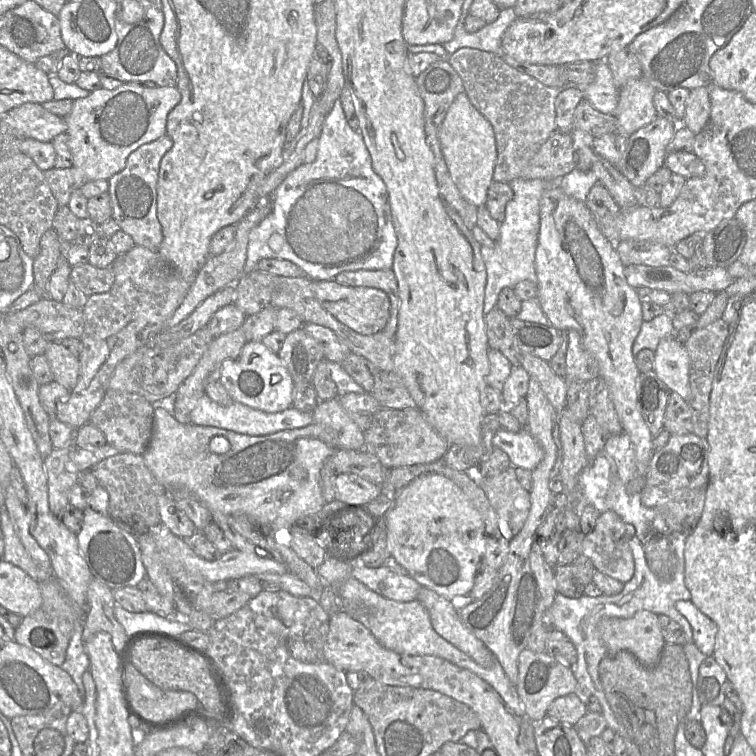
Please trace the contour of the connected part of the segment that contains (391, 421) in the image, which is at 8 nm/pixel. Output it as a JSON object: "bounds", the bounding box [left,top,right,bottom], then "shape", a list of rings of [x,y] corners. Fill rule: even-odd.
{"bounds":[364,408,450,468],"shape":[[[381,408],[372,418],[370,427],[364,431],[364,451],[375,455],[386,468],[425,464],[442,459],[450,444],[428,423],[418,409]]]}

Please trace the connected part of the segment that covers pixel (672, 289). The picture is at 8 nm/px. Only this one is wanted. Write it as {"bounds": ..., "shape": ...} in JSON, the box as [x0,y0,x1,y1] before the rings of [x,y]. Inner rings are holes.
{"bounds":[624,265,734,294],"shape":[[[629,265],[624,269],[625,277],[632,288],[649,287],[669,294],[697,291],[725,291],[734,278],[726,268],[707,267],[684,273],[672,266]]]}

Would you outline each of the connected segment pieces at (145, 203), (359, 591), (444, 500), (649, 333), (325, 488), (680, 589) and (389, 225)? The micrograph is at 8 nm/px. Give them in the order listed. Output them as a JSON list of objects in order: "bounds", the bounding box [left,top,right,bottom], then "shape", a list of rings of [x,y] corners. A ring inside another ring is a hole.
[{"bounds":[108,135,173,250],"shape":[[[168,135],[140,146],[129,155],[124,169],[108,180],[111,219],[132,237],[137,246],[151,250],[157,250],[163,240],[162,227],[157,217],[157,182],[161,160],[172,146],[173,141]]]},{"bounds":[317,556,524,717],"shape":[[[327,556],[322,565],[317,568],[317,572],[324,583],[336,588],[343,600],[343,610],[368,628],[382,646],[404,655],[437,656],[470,670],[490,684],[512,712],[524,717],[516,686],[510,682],[498,661],[494,661],[490,667],[482,667],[434,630],[429,613],[420,601],[400,602],[372,591],[352,576],[352,565],[353,562],[345,562]]]},{"bounds":[384,474,485,600],"shape":[[[426,474],[415,478],[393,500],[384,515],[390,555],[407,570],[410,577],[448,600],[470,594],[485,553],[485,524],[481,514],[451,479],[442,474]]]},{"bounds":[632,310,675,357],"shape":[[[668,310],[650,321],[643,321],[640,332],[632,346],[634,357],[645,348],[655,353],[659,342],[664,338],[675,336],[675,333],[672,314]]]},{"bounds":[321,449,359,504],"shape":[[[338,449],[325,462],[321,469],[321,489],[325,504],[336,499],[334,480],[336,475],[350,473],[351,466],[359,451]]]},{"bounds":[545,432,693,704],"shape":[[[622,432],[617,435],[610,435],[606,440],[604,448],[585,466],[578,477],[578,486],[581,496],[587,503],[594,506],[600,514],[606,511],[615,512],[620,518],[635,528],[635,535],[630,539],[635,571],[633,577],[624,583],[623,590],[617,595],[602,594],[596,597],[583,595],[579,598],[569,598],[557,593],[551,607],[545,613],[545,622],[553,629],[562,631],[574,644],[577,651],[577,662],[572,665],[573,673],[577,681],[574,694],[585,704],[589,698],[596,697],[595,684],[600,683],[599,664],[608,654],[608,650],[602,643],[597,629],[598,623],[607,617],[631,618],[640,610],[648,610],[656,615],[667,615],[684,627],[687,640],[693,641],[692,628],[688,620],[676,609],[676,602],[679,600],[690,600],[691,594],[685,585],[684,571],[684,549],[688,536],[682,536],[676,530],[669,527],[662,516],[662,511],[655,508],[648,508],[641,502],[641,493],[628,493],[626,486],[628,482],[638,474],[636,466],[636,456],[629,436]]]},{"bounds":[243,99,398,281],"shape":[[[340,99],[335,101],[325,116],[318,140],[316,159],[312,163],[301,164],[286,176],[271,196],[271,212],[250,231],[243,274],[256,270],[259,261],[266,258],[291,261],[303,270],[304,275],[318,281],[333,280],[345,271],[392,268],[398,240],[388,191],[372,168],[371,156],[361,133],[349,126]],[[274,233],[284,238],[279,251],[272,250],[268,243],[269,237]]]}]

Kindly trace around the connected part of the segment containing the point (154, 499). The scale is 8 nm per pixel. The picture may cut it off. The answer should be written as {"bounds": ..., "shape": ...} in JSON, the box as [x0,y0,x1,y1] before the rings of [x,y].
{"bounds":[91,452,166,536],"shape":[[[121,452],[100,461],[91,471],[99,485],[109,494],[108,512],[111,519],[123,530],[137,536],[148,532],[149,528],[159,528],[163,525],[159,499],[166,494],[166,488],[146,467],[142,454]]]}

